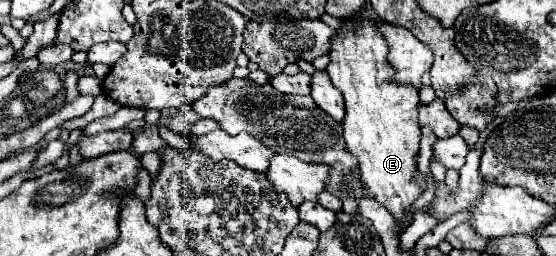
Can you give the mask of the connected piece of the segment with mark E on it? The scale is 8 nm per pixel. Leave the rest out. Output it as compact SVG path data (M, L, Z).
M356 17L360 23L358 31L344 31L338 33L336 41L332 41L330 51L330 65L328 65L328 77L334 83L334 87L344 95L346 103L346 117L342 121L344 127L344 139L350 153L358 157L360 163L360 175L366 183L368 193L390 211L396 225L406 221L406 211L410 205L414 205L416 199L422 197L422 189L416 183L416 157L420 153L420 137L422 131L418 127L418 91L412 85L400 85L392 81L392 67L386 63L388 45L382 39L382 35L376 31L376 25L370 23L364 17Z

